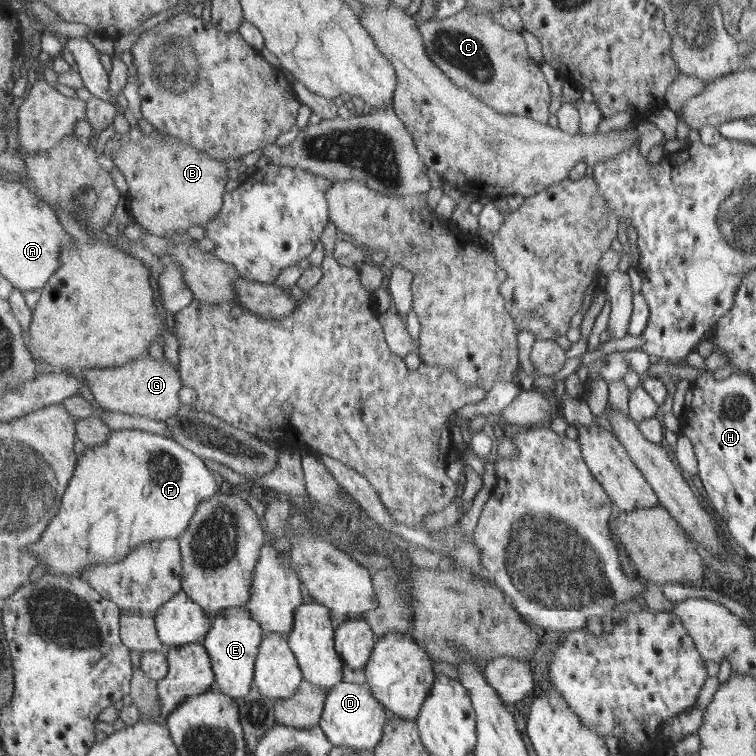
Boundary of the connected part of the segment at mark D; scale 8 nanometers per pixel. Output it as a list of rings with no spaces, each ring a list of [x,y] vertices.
[[[343,680],[329,690],[320,725],[335,747],[374,752],[381,744],[389,717],[389,710],[373,695],[368,682],[350,683]]]

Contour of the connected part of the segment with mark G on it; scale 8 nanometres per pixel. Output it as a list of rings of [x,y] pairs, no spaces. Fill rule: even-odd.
[[[151,354],[119,367],[81,370],[94,398],[106,410],[146,416],[164,422],[181,410],[180,393],[184,390],[180,370],[167,358],[157,360]]]

